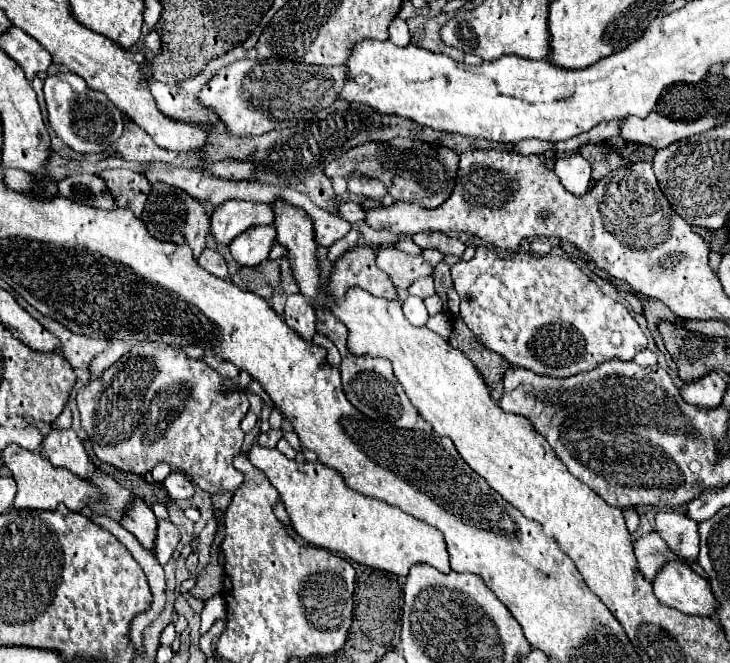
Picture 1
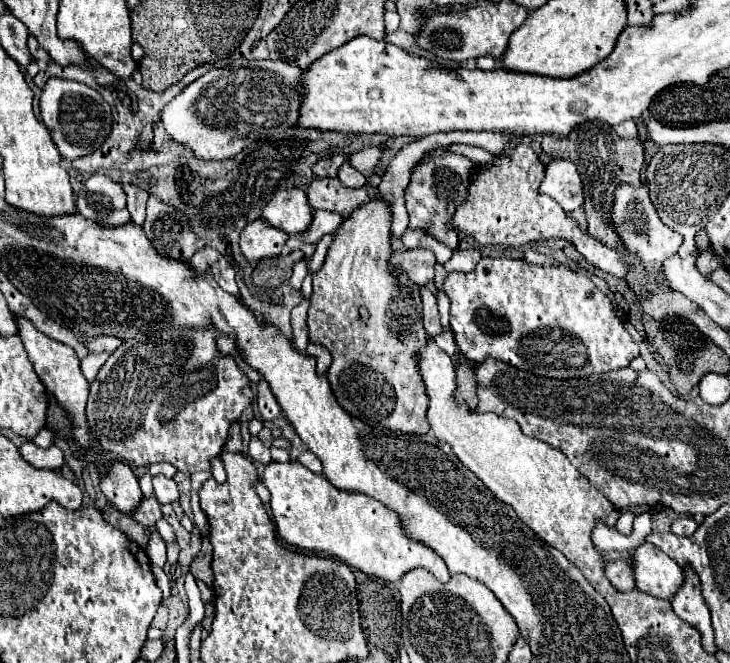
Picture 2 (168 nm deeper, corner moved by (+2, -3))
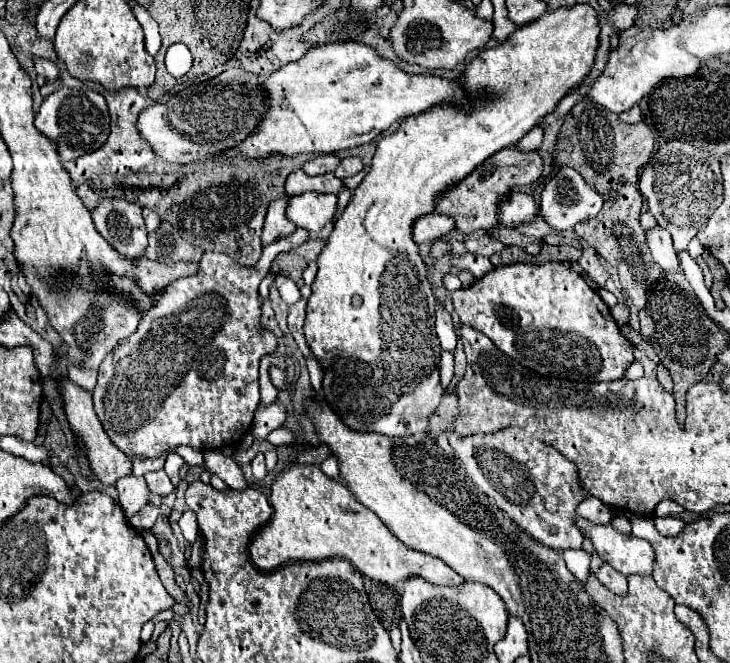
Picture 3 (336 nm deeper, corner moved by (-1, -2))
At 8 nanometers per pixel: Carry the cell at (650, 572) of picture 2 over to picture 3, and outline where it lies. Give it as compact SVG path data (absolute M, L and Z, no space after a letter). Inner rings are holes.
M577 518L577 526L585 536L591 538L595 552L623 576L653 576L655 554L649 542L635 536L625 536L611 524L593 526L587 520Z

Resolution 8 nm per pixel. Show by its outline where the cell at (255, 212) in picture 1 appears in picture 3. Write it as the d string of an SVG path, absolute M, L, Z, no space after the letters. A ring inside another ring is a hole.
M305 192L289 196L289 208L285 210L285 214L297 226L303 226L313 234L319 234L321 228L333 220L335 208L337 196Z

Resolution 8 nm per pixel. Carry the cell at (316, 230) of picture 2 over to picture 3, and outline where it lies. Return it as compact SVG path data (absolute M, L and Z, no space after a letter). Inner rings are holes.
M297 226L297 230L269 246L263 248L263 254L261 254L261 260L257 264L255 270L249 270L237 262L233 262L227 254L217 254L217 252L203 252L203 258L199 260L199 270L197 274L191 274L191 276L185 276L185 278L179 278L179 280L173 280L169 284L169 288L165 290L165 294L161 296L161 300L157 302L157 306L153 306L145 318L141 318L141 324L139 328L135 330L133 336L121 340L113 352L107 354L107 360L103 360L103 364L99 366L99 376L97 376L97 386L95 386L95 392L93 392L93 402L95 402L95 412L97 412L97 418L99 422L103 424L107 436L113 440L113 444L123 450L129 458L159 458L163 454L169 454L169 452L175 452L179 446L191 446L193 450L199 450L199 452L205 452L205 450L219 450L223 446L235 446L245 432L249 432L251 428L251 422L253 422L253 412L257 410L259 406L259 360L261 356L269 354L271 350L275 350L277 346L277 340L273 334L269 332L261 332L259 330L259 320L261 320L261 302L259 302L259 296L257 296L257 288L259 288L259 282L269 274L269 268L271 268L271 262L277 254L281 252L289 252L301 244L305 244L309 238L309 232L305 232L301 226Z

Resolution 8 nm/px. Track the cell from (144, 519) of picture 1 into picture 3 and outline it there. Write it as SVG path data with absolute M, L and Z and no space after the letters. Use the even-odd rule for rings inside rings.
M61 382L61 390L65 390L65 414L67 414L67 422L71 426L71 432L77 440L77 444L83 446L85 458L89 460L91 472L97 476L97 480L105 486L115 486L115 482L121 476L131 476L133 474L133 466L131 466L131 458L127 458L117 446L113 446L113 442L109 440L109 436L105 434L95 410L93 410L93 394L77 384L69 382Z

